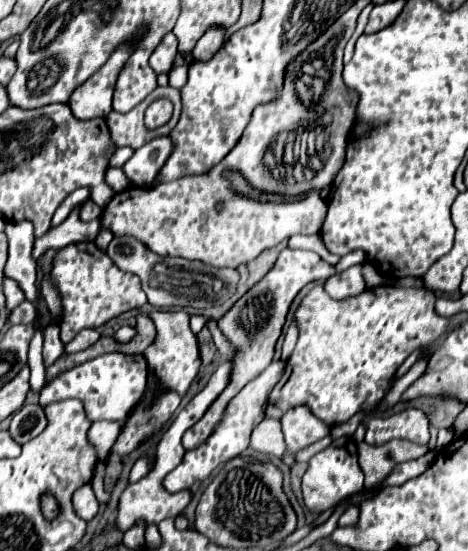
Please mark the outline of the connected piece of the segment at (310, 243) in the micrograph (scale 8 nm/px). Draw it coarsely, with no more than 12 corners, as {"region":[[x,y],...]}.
{"region":[[320,234],[290,237],[292,249],[308,249],[336,265],[340,257],[326,251]]}

